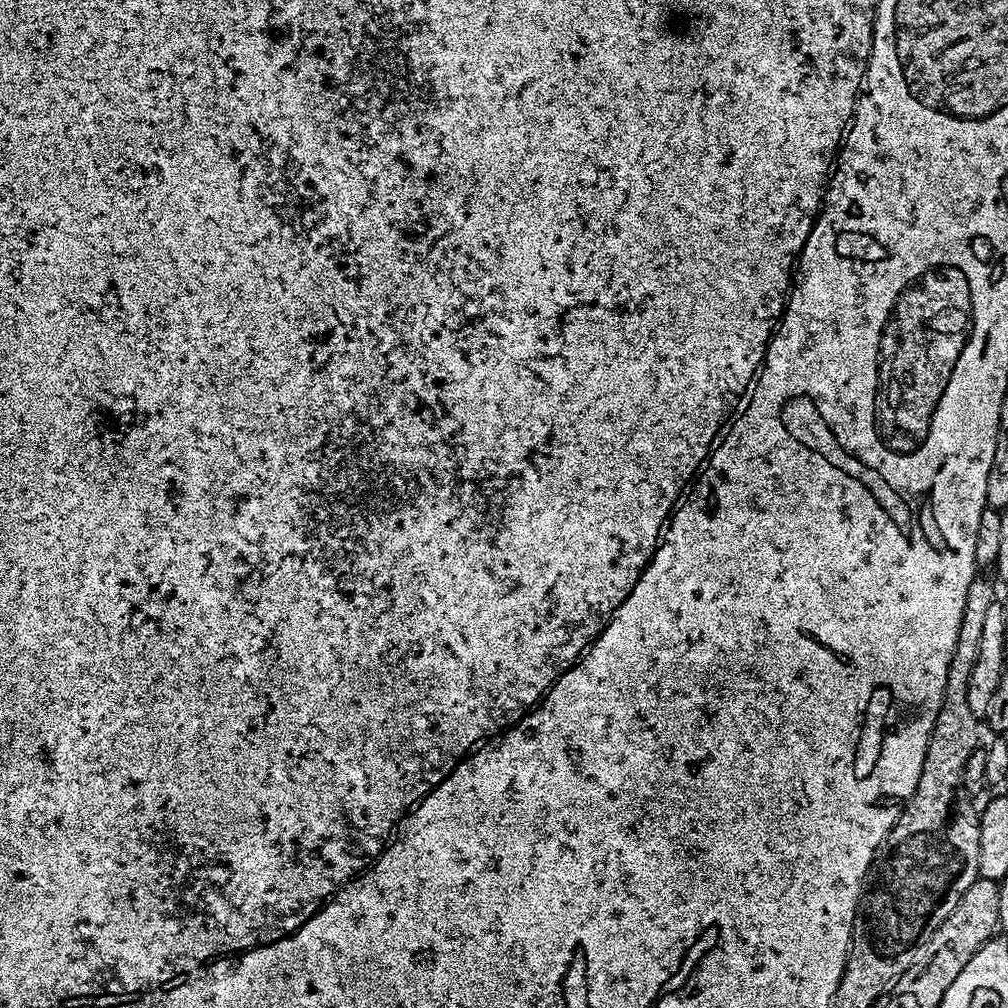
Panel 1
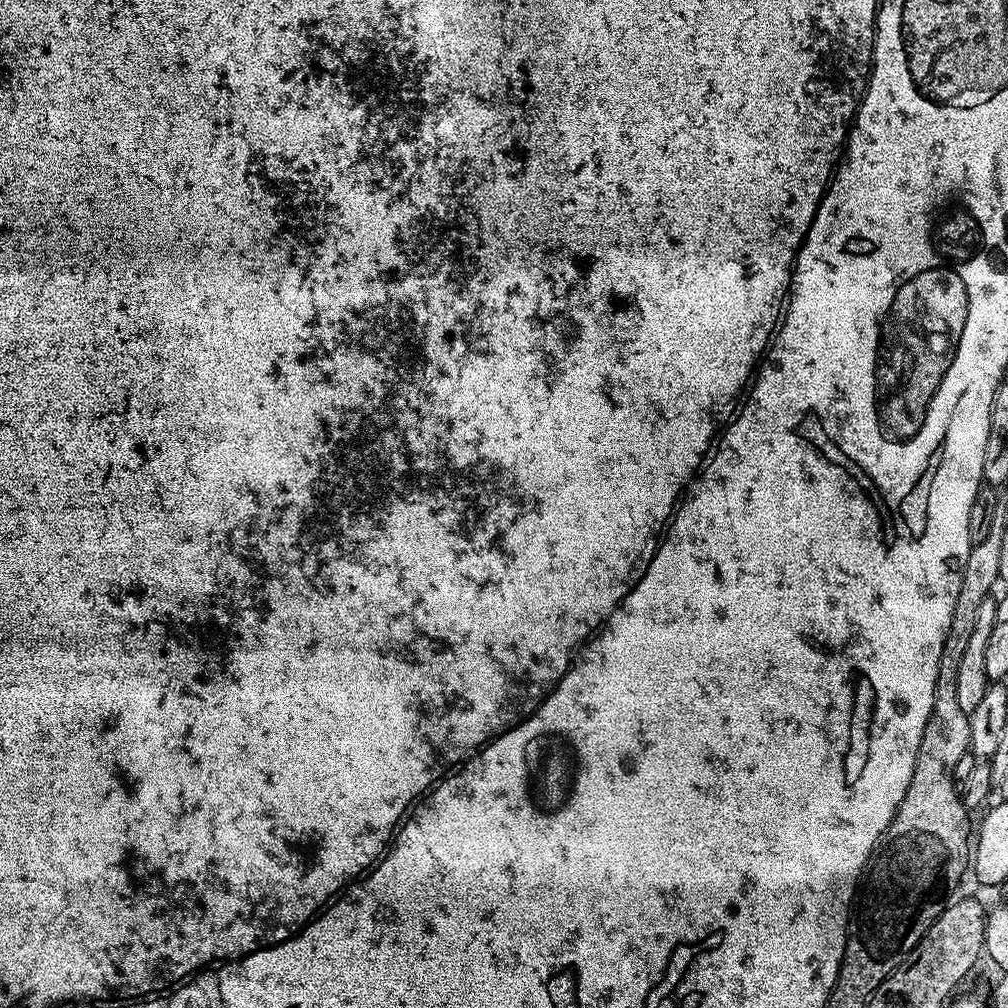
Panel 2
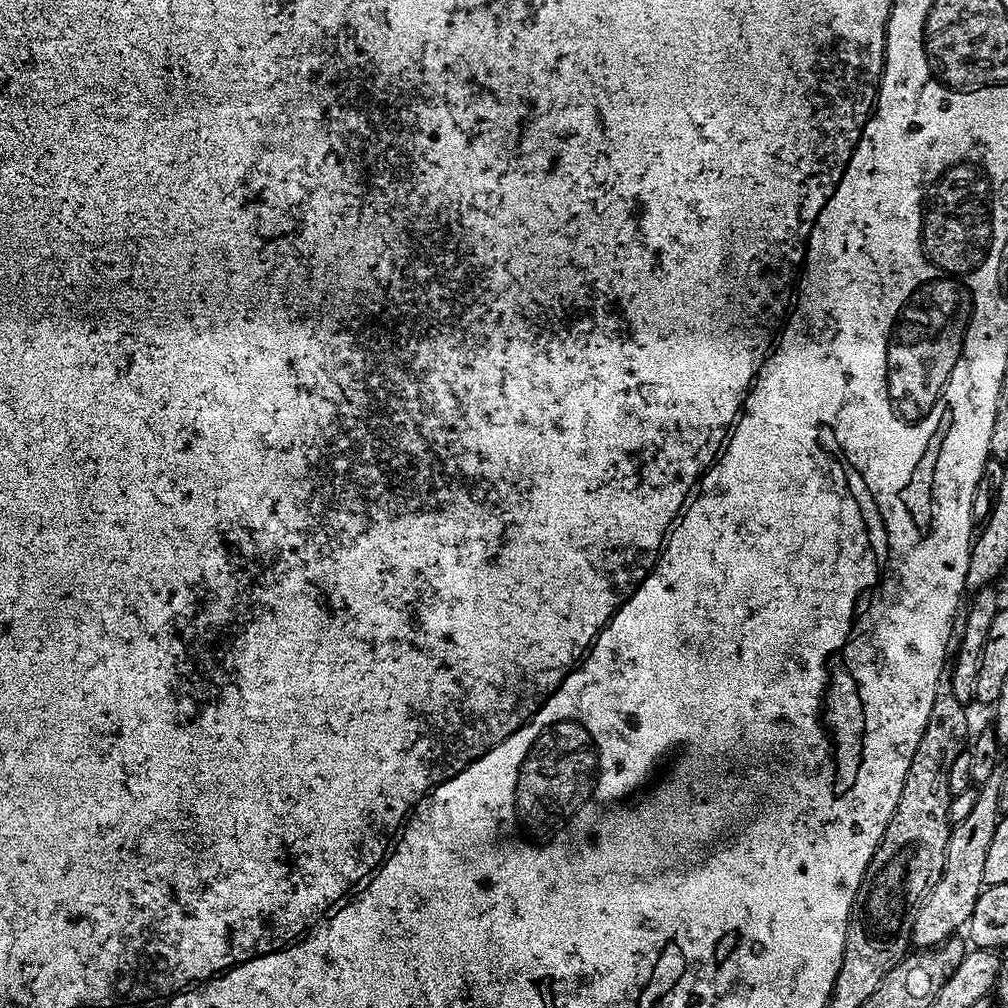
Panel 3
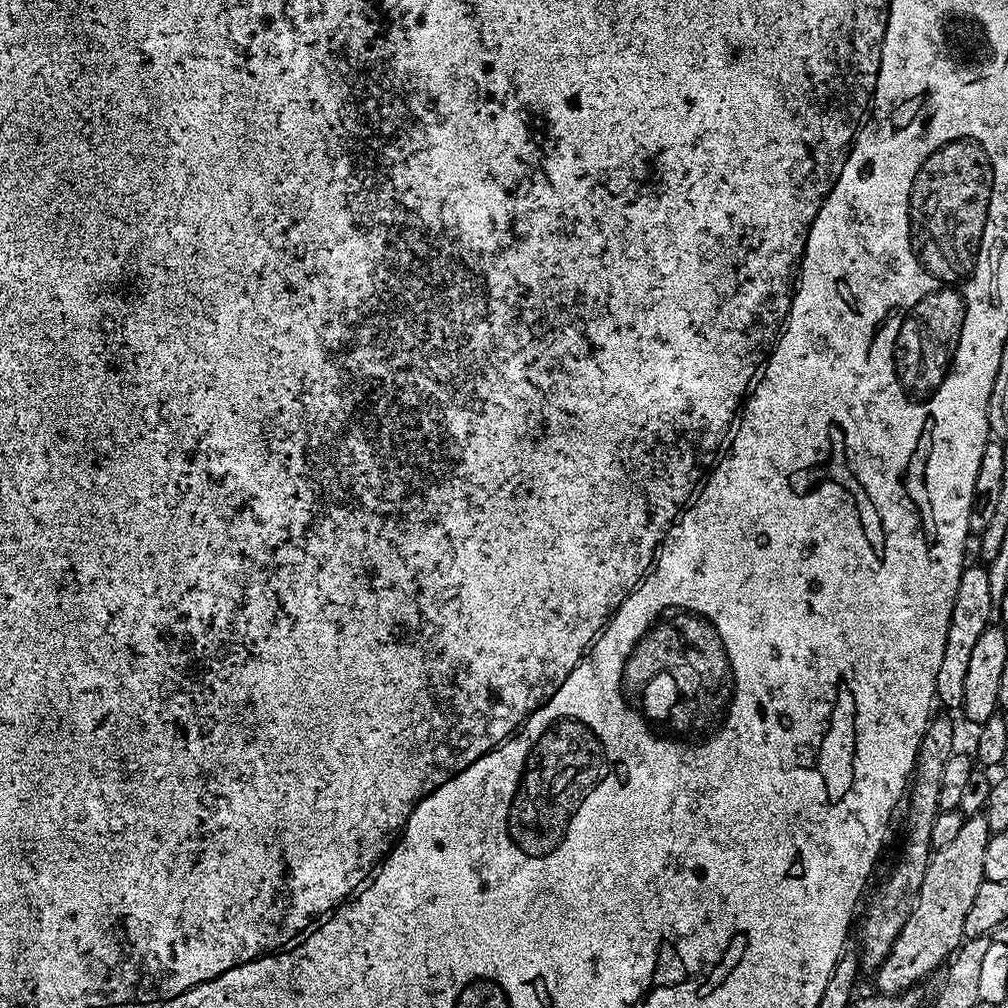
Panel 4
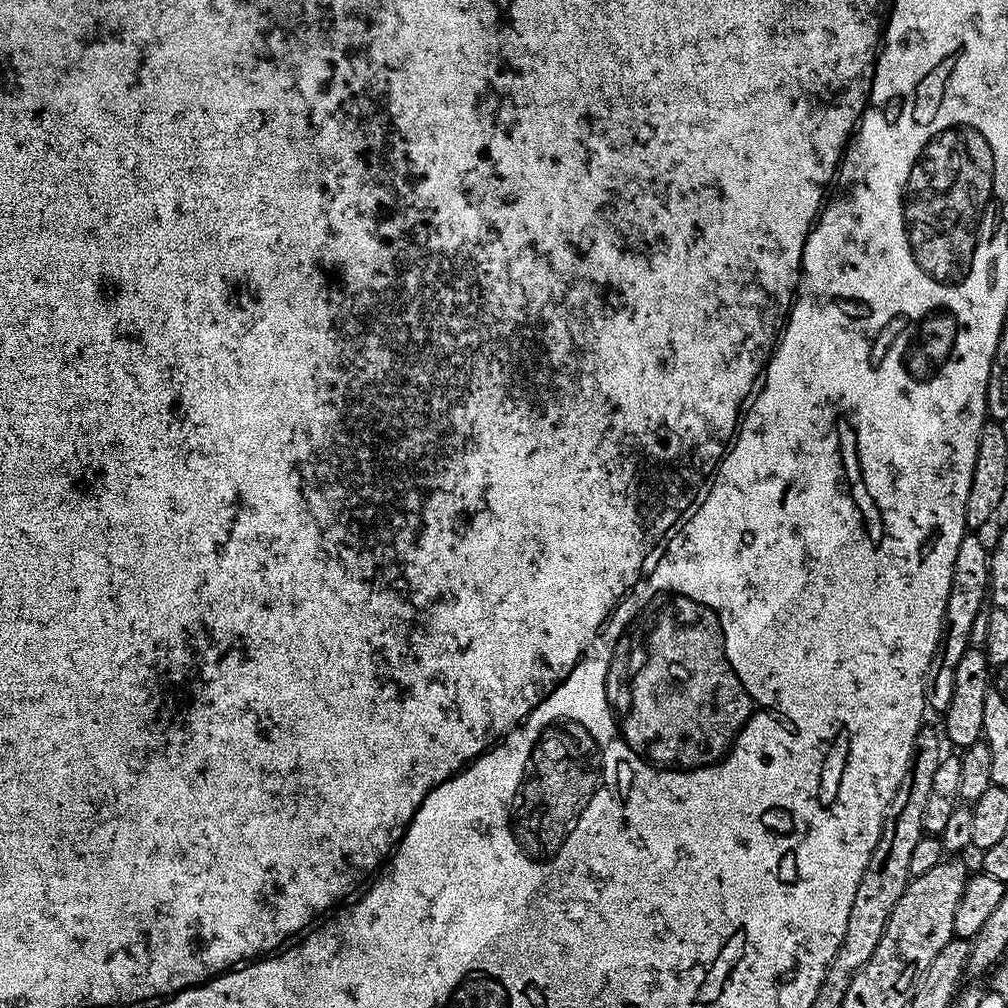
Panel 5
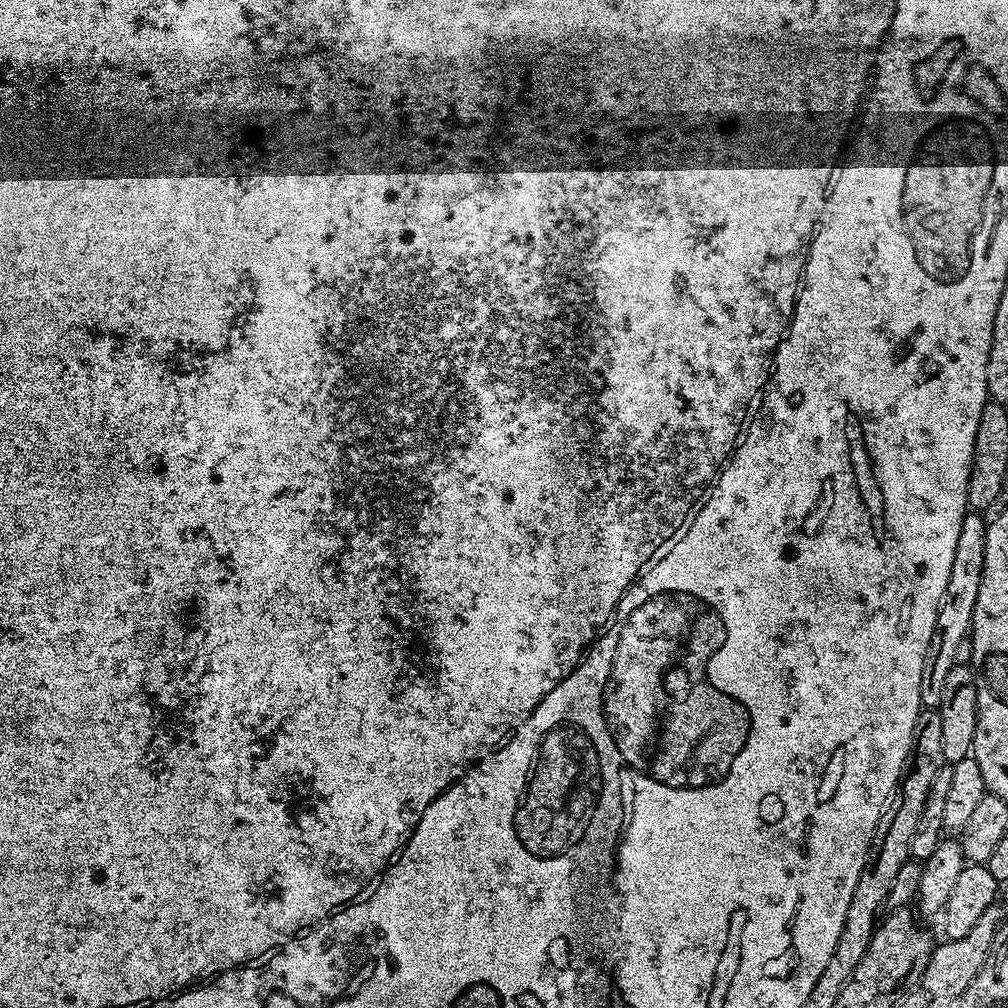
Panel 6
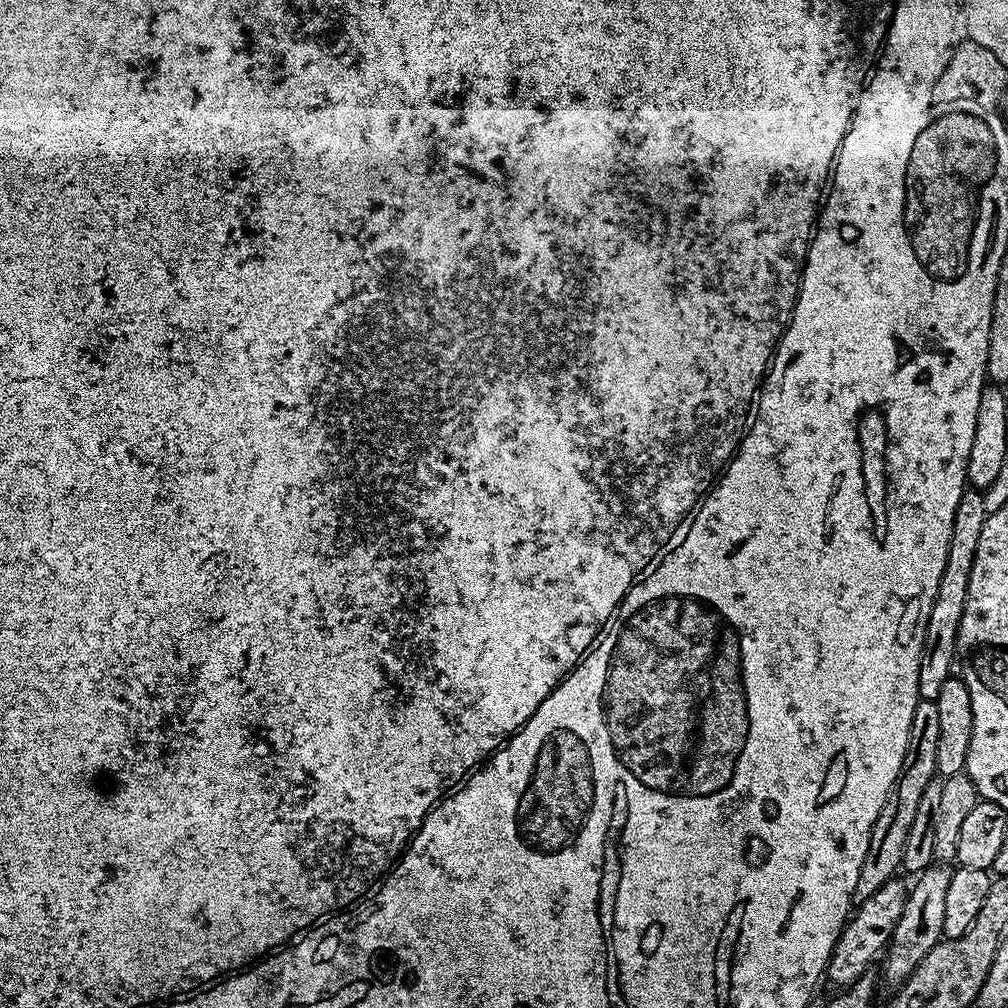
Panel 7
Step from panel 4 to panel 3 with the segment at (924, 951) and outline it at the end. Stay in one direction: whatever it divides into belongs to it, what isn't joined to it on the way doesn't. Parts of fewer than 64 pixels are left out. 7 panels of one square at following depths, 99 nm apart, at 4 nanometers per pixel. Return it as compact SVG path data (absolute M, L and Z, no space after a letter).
M994 771L984 784L979 785L970 815L962 818L960 824L951 825L944 869L938 882L916 911L916 920L912 923L912 944L917 949L935 948L945 940L953 939L959 933L956 931L959 928L961 931L967 925L974 910L974 902L978 902L980 890L985 887L986 854L990 854L990 842L994 842L994 830L1002 815L998 806L1000 783L1002 775L999 771Z

